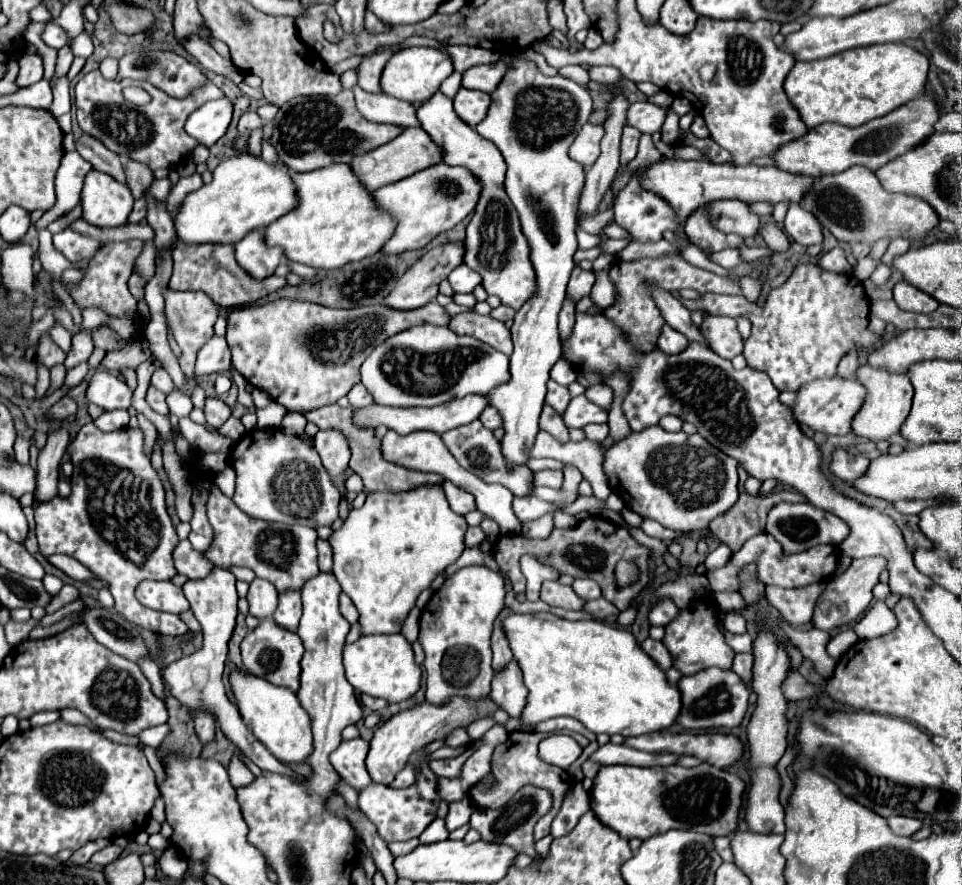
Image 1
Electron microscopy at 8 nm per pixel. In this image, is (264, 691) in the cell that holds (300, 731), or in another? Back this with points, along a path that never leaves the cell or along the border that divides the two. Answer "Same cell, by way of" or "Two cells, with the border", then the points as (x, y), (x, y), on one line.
Same cell, by way of (292, 722)

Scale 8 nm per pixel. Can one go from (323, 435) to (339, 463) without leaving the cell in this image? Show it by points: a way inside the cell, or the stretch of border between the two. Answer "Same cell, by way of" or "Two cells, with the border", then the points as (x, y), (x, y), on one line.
Same cell, by way of (332, 437)

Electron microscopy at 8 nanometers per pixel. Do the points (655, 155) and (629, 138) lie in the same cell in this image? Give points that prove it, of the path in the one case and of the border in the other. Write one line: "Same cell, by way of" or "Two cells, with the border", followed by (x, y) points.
Two cells, with the border (620, 166), (626, 166), (629, 162), (632, 162), (632, 160), (636, 158), (641, 134)

